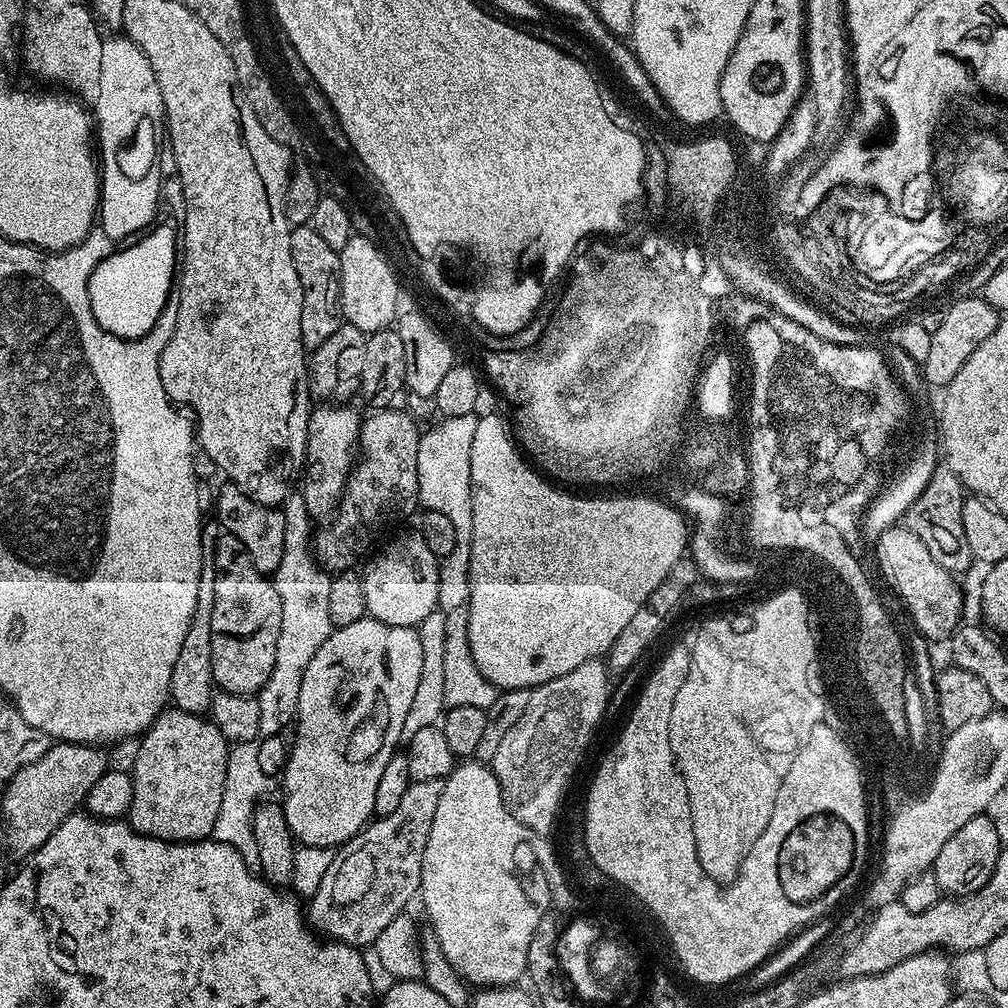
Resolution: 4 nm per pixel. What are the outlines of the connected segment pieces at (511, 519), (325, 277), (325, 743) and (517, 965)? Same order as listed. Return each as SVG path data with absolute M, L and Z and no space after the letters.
M480 416L474 426L474 442L470 446L470 482L472 483L472 513L474 530L470 546L470 598L468 599L468 641L470 654L478 670L497 690L510 688L537 688L539 684L570 674L582 662L603 657L612 647L614 638L634 618L635 612L644 605L646 598L669 579L672 567L690 548L690 524L683 512L671 503L663 504L652 496L571 496L559 492L555 483L549 482L525 457L510 435L509 425L500 416Z
M296 226L290 231L290 254L294 258L294 270L298 270L298 278L302 282L302 342L305 349L311 350L322 346L334 330L342 323L340 310L340 254L330 250L322 237L311 226Z
M365 618L358 622L350 622L350 626L333 628L332 633L318 646L314 658L310 658L310 666L306 666L306 674L302 674L302 690L298 690L298 706L296 707L296 741L290 744L290 755L284 765L282 781L284 780L284 800L282 807L286 816L286 823L296 842L305 848L330 848L337 849L350 838L354 838L373 819L374 794L378 791L378 782L386 767L386 762L397 755L396 743L402 740L402 726L406 722L406 713L414 702L414 694L418 691L418 678L422 678L422 642L416 628L406 626L390 626L386 622L378 622Z
M460 762L453 767L451 774L444 780L442 798L438 798L438 810L434 813L434 826L430 826L430 838L426 838L426 854L422 854L422 878L420 879L419 899L424 899L424 912L432 923L432 932L440 943L440 952L448 959L448 964L464 980L475 986L512 986L520 979L525 979L528 963L526 950L530 950L530 938L538 927L536 912L528 908L528 900L524 900L524 892L516 888L516 880L512 880L512 848L520 833L520 824L504 805L502 790L498 786L498 778L492 773L491 767L484 762Z

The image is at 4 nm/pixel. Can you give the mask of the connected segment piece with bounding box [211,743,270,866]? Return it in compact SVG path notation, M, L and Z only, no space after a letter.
M238 744L229 751L228 769L226 770L226 786L222 790L222 806L218 809L218 822L214 822L211 839L234 846L238 854L250 865L258 865L258 849L255 846L252 815L257 805L265 799L270 777L262 774L258 763L256 744Z

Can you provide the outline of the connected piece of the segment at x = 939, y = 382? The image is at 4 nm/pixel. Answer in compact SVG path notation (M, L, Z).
M970 295L953 299L953 304L944 312L944 317L937 322L936 328L931 329L930 354L922 362L922 375L925 385L932 384L937 390L947 388L954 377L964 371L968 361L980 351L982 342L994 334L994 330L1000 324L1001 313L994 310L979 295Z

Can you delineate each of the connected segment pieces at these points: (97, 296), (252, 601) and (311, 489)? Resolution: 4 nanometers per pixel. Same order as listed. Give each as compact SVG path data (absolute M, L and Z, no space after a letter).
M155 225L136 243L113 251L94 270L88 283L95 320L108 333L126 340L144 336L170 298L178 266L178 234L170 226Z
M224 534L215 541L214 552L211 562L216 568L216 581L214 582L214 606L213 606L213 678L217 689L242 694L243 696L256 696L260 687L270 678L270 670L274 670L274 654L278 650L278 630L282 626L282 602L278 598L278 590L275 583L269 577L264 576L250 562L250 558L244 553L242 542L238 538Z
M324 402L316 407L313 407L308 414L308 451L306 453L308 465L302 472L302 480L304 476L302 491L306 498L306 510L309 514L314 518L320 518L320 516L328 518L336 511L336 505L340 502L340 496L344 493L353 463L357 459L362 416L361 413L358 414L354 409L348 408L352 406L345 406L340 402Z

